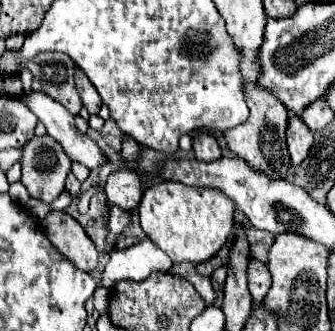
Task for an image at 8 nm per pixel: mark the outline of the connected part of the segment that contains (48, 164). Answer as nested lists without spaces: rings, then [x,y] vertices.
[[[33,137],[21,149],[21,183],[29,195],[51,203],[65,189],[65,179],[71,171],[71,159],[53,137]]]

